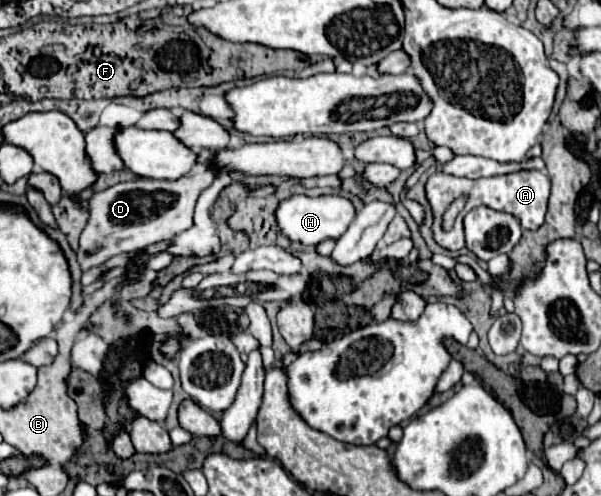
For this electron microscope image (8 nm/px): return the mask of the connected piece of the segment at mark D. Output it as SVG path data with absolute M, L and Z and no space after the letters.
M200 162L188 176L174 182L138 178L136 182L120 182L108 190L96 192L90 200L88 226L80 236L80 248L76 252L82 270L98 266L116 254L140 250L192 228L198 194L208 188L212 180L214 172Z

